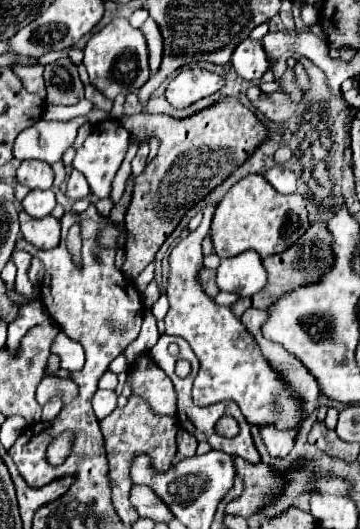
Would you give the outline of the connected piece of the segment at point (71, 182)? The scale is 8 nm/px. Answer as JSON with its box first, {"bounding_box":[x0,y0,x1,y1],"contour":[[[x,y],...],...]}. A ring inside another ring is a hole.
{"bounding_box":[66,171,90,199],"contour":[[[72,171],[70,173],[70,179],[68,179],[68,189],[66,189],[66,195],[72,197],[72,199],[82,199],[90,193],[90,187],[86,177],[80,173],[80,171]]]}

